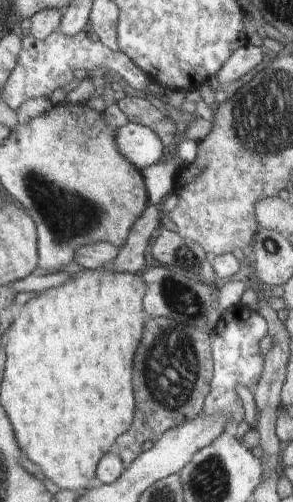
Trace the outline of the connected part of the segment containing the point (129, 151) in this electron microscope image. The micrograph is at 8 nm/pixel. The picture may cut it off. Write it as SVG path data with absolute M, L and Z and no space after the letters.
M129 122L117 128L115 145L119 153L138 170L159 163L163 157L163 144L160 136L141 124Z

